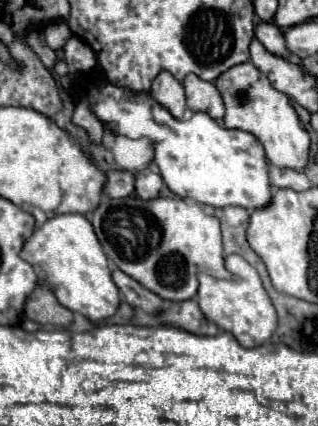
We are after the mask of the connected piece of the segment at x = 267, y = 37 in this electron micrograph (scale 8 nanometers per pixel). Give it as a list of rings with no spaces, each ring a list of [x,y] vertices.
[[[261,22],[261,24],[255,28],[255,36],[257,36],[257,40],[259,40],[271,54],[285,58],[285,60],[291,62],[291,64],[301,64],[302,58],[299,58],[287,50],[283,32],[281,32],[277,26],[267,24],[267,22]]]

